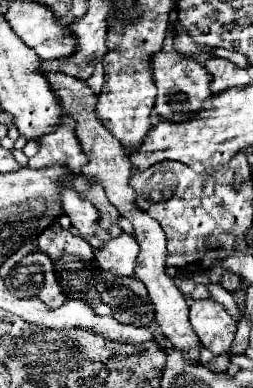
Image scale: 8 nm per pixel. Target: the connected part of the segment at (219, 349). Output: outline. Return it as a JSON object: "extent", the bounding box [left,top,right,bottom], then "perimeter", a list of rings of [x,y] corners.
{"extent":[190,299,236,355],"perimeter":[[[198,299],[190,303],[190,323],[204,347],[214,355],[228,353],[236,335],[236,321],[214,299]]]}

